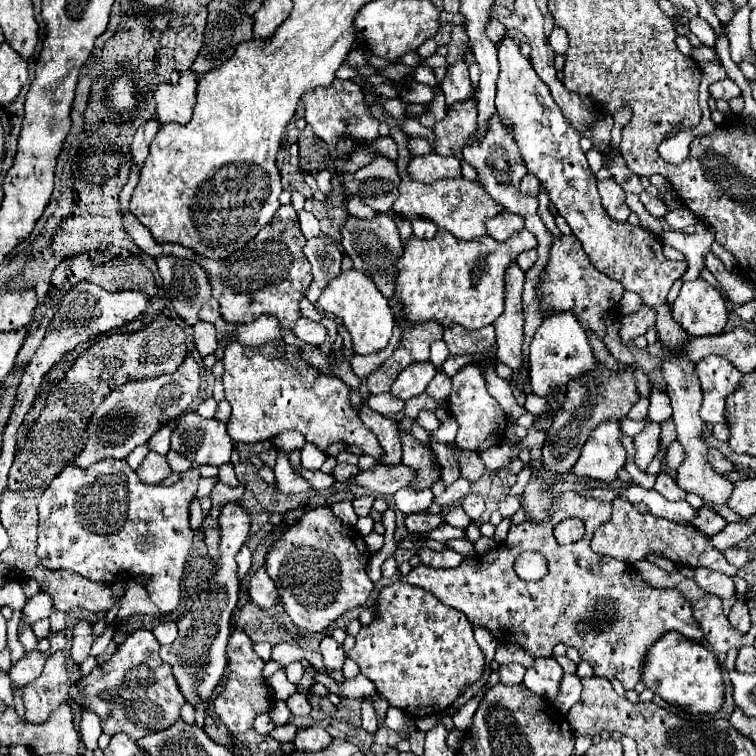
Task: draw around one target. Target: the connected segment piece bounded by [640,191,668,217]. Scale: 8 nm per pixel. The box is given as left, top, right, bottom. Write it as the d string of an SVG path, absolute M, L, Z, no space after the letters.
M642 191L640 193L640 201L642 201L642 205L650 211L650 215L654 215L654 217L664 217L666 215L666 205L658 199L658 197L654 197L654 195L650 195L648 191Z

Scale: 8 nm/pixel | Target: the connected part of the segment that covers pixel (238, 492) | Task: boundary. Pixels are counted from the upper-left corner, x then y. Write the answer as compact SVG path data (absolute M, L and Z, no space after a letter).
M216 483L214 485L214 489L212 489L212 493L210 493L210 499L212 499L212 505L214 507L222 507L222 505L226 505L226 501L230 503L230 501L240 501L242 499L242 495L244 495L244 485L240 483L238 487L230 487L230 485L224 485L224 483Z

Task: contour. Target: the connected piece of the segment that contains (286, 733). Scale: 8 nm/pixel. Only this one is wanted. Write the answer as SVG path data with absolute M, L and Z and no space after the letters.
M282 725L282 727L274 727L272 733L268 733L268 737L280 741L280 743L288 743L292 741L296 735L296 727L294 725Z

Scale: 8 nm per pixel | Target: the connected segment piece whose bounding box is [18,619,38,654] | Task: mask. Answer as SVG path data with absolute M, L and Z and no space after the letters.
M21 619L18 628L18 637L19 641L22 643L23 647L25 648L26 654L32 653L37 645L37 638L33 634L33 631L30 627L23 627L24 623Z

